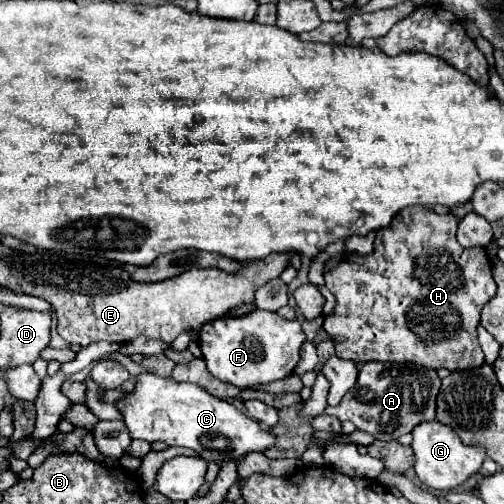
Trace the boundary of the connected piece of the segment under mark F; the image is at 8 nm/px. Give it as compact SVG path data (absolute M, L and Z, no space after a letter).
M254 310L244 316L224 316L208 322L198 332L198 346L208 370L222 382L238 388L268 384L290 376L300 360L300 346L306 340L298 320L286 320L276 312Z

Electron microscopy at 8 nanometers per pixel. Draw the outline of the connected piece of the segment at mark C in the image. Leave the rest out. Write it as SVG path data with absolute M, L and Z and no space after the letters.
M150 372L136 378L134 388L116 402L116 408L132 438L148 442L162 440L168 446L188 446L198 450L206 460L222 462L224 458L240 458L252 450L262 452L276 442L270 432L264 432L256 420L236 410L230 402L214 398L196 384L176 382Z

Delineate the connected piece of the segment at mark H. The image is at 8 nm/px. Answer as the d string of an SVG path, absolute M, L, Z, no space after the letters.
M410 206L404 208L396 214L396 218L392 220L392 224L388 228L380 228L376 230L376 240L374 240L374 252L368 256L360 256L360 254L348 254L334 270L324 274L326 286L328 290L334 294L336 298L336 306L332 310L332 314L328 314L324 318L324 330L330 336L336 356L342 360L354 360L356 364L360 362L370 362L370 360L380 360L380 362L412 362L412 364L420 364L420 366L428 366L428 368L448 368L448 370L464 370L464 368L476 368L484 362L484 354L482 348L478 344L478 334L476 334L476 326L480 322L480 310L484 308L484 304L496 294L496 282L492 278L492 262L486 254L486 248L462 248L456 242L456 226L458 220L452 214L436 214L428 208L422 206Z

